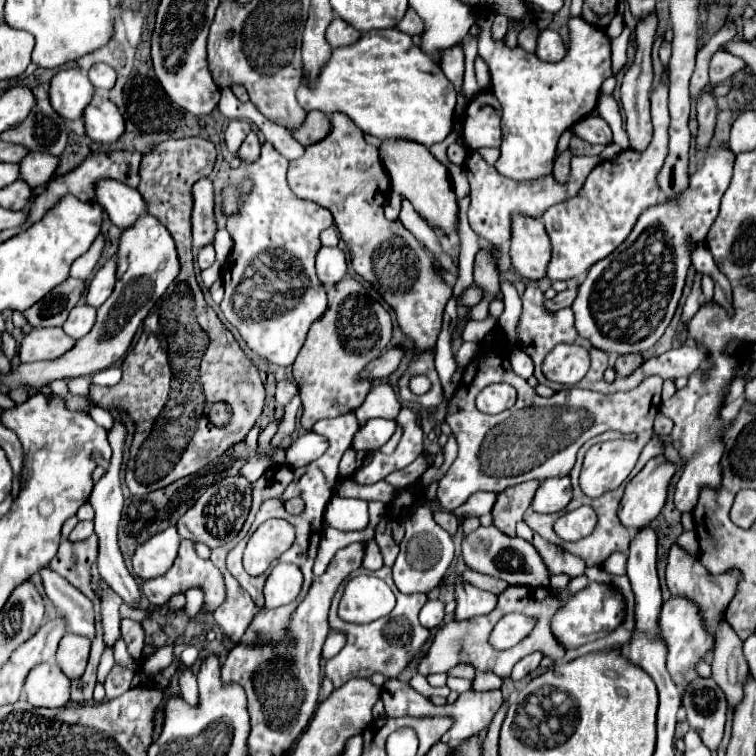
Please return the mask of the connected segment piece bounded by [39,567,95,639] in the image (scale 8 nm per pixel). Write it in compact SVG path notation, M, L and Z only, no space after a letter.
M49 567L41 569L41 579L45 585L45 593L55 605L57 613L61 613L67 619L67 627L75 635L83 637L95 637L95 611L89 597L79 593L71 583L67 583L63 577L59 577Z

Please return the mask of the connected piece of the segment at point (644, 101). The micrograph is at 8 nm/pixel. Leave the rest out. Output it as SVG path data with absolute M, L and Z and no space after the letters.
M651 13L651 17L645 17L643 21L637 21L637 55L635 63L627 69L621 85L621 101L623 101L623 111L627 115L627 135L629 135L629 147L635 151L647 149L651 143L651 83L653 83L653 67L651 67L651 45L655 39L657 31L657 13Z

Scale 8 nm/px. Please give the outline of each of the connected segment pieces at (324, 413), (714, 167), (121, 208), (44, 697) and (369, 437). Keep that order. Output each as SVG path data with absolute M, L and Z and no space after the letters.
M345 277L327 289L327 301L327 311L311 325L307 341L293 363L293 377L303 401L301 423L305 429L311 429L319 419L345 415L359 407L371 383L357 381L357 373L379 357L391 339L389 313L371 299L361 281Z
M721 143L715 151L709 151L703 165L691 175L691 185L685 193L681 193L675 201L661 203L643 211L627 241L623 241L623 245L619 245L619 249L615 249L611 257L605 257L603 261L595 263L589 269L589 275L579 285L577 299L573 301L571 307L575 311L577 331L583 337L587 337L593 347L617 355L643 353L661 339L661 335L665 333L667 325L675 315L675 309L683 293L687 269L691 267L691 257L689 257L691 247L687 239L691 237L693 241L703 241L707 237L707 231L719 213L719 201L731 181L733 163L735 163L735 153L731 153L729 143Z
M99 179L95 185L95 203L101 205L109 219L119 227L127 229L141 215L145 215L145 201L137 189L115 179Z
M57 663L37 665L25 681L25 699L35 707L65 707L69 703L71 681L63 675Z
M371 419L367 421L359 431L357 435L353 437L353 449L355 451L375 451L379 447L383 447L393 431L395 431L395 421L387 421L387 419Z

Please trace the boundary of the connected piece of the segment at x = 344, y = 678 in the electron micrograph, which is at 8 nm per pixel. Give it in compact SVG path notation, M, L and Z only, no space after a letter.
M343 587L337 589L337 593L331 601L329 625L333 629L343 631L347 641L345 641L345 647L339 651L339 655L325 663L325 675L333 681L335 689L345 685L349 681L349 677L371 677L373 673L383 673L387 679L397 677L429 637L429 631L419 623L419 617L417 617L421 607L427 601L427 595L423 595L423 593L415 593L415 595L395 593L397 605L387 617L381 617L381 619L367 623L367 625L355 625L355 623L345 623L345 621L337 619L339 617L337 605L339 605L341 593L343 593Z

